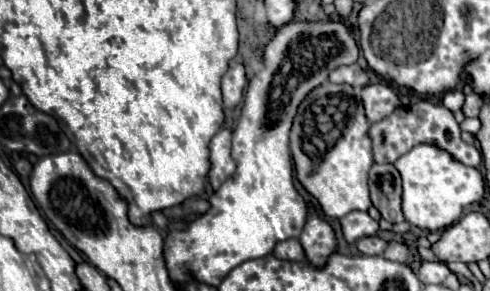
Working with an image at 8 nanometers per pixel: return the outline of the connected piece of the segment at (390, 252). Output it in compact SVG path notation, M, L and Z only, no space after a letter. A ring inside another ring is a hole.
M389 242L389 246L387 246L387 250L385 250L383 256L389 258L389 260L399 260L399 262L409 264L411 252L409 252L409 248L407 248L405 244L401 244L401 242Z

